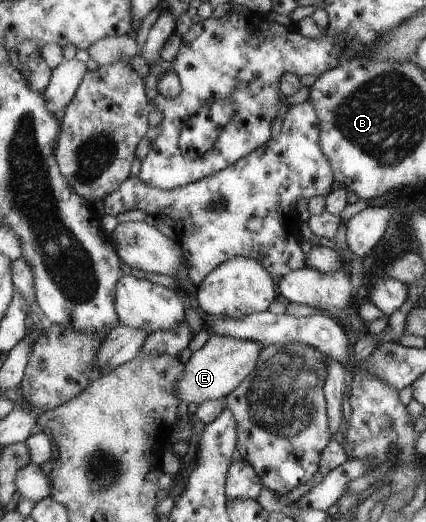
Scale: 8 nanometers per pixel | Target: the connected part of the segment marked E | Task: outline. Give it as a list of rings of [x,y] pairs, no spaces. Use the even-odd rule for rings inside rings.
[[[208,335],[206,343],[192,352],[184,364],[184,371],[176,380],[174,391],[188,404],[201,404],[209,399],[224,398],[256,368],[258,357],[265,345],[247,340]]]

